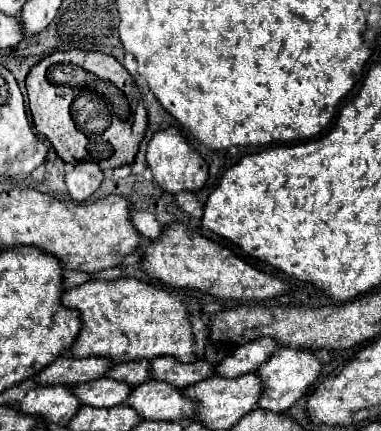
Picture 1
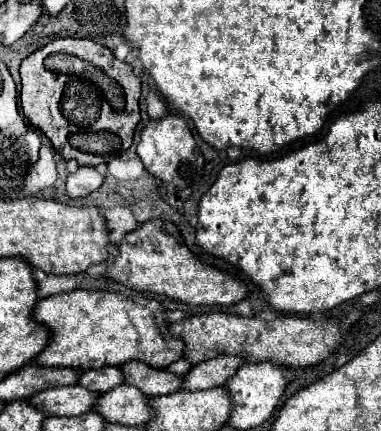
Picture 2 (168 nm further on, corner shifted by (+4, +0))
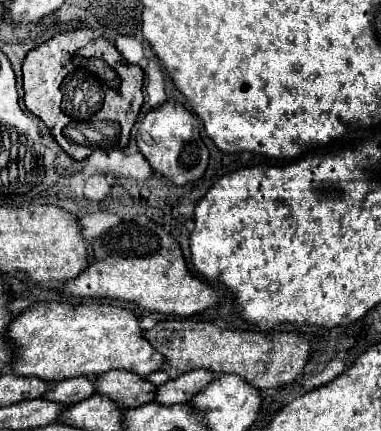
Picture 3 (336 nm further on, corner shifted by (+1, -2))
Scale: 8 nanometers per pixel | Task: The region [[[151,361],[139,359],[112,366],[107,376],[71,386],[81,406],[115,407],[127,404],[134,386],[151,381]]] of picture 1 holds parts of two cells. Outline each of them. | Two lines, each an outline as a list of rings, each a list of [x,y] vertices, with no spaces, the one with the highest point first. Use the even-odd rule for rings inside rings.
[[[139,359],[137,361],[128,361],[126,363],[118,363],[112,366],[107,376],[117,381],[128,382],[129,385],[139,386],[143,383],[151,381],[151,361],[148,359]]]
[[[112,376],[101,377],[94,381],[79,383],[71,386],[74,393],[79,397],[81,406],[91,407],[115,407],[127,404],[131,397],[133,385],[125,381],[117,381]]]

